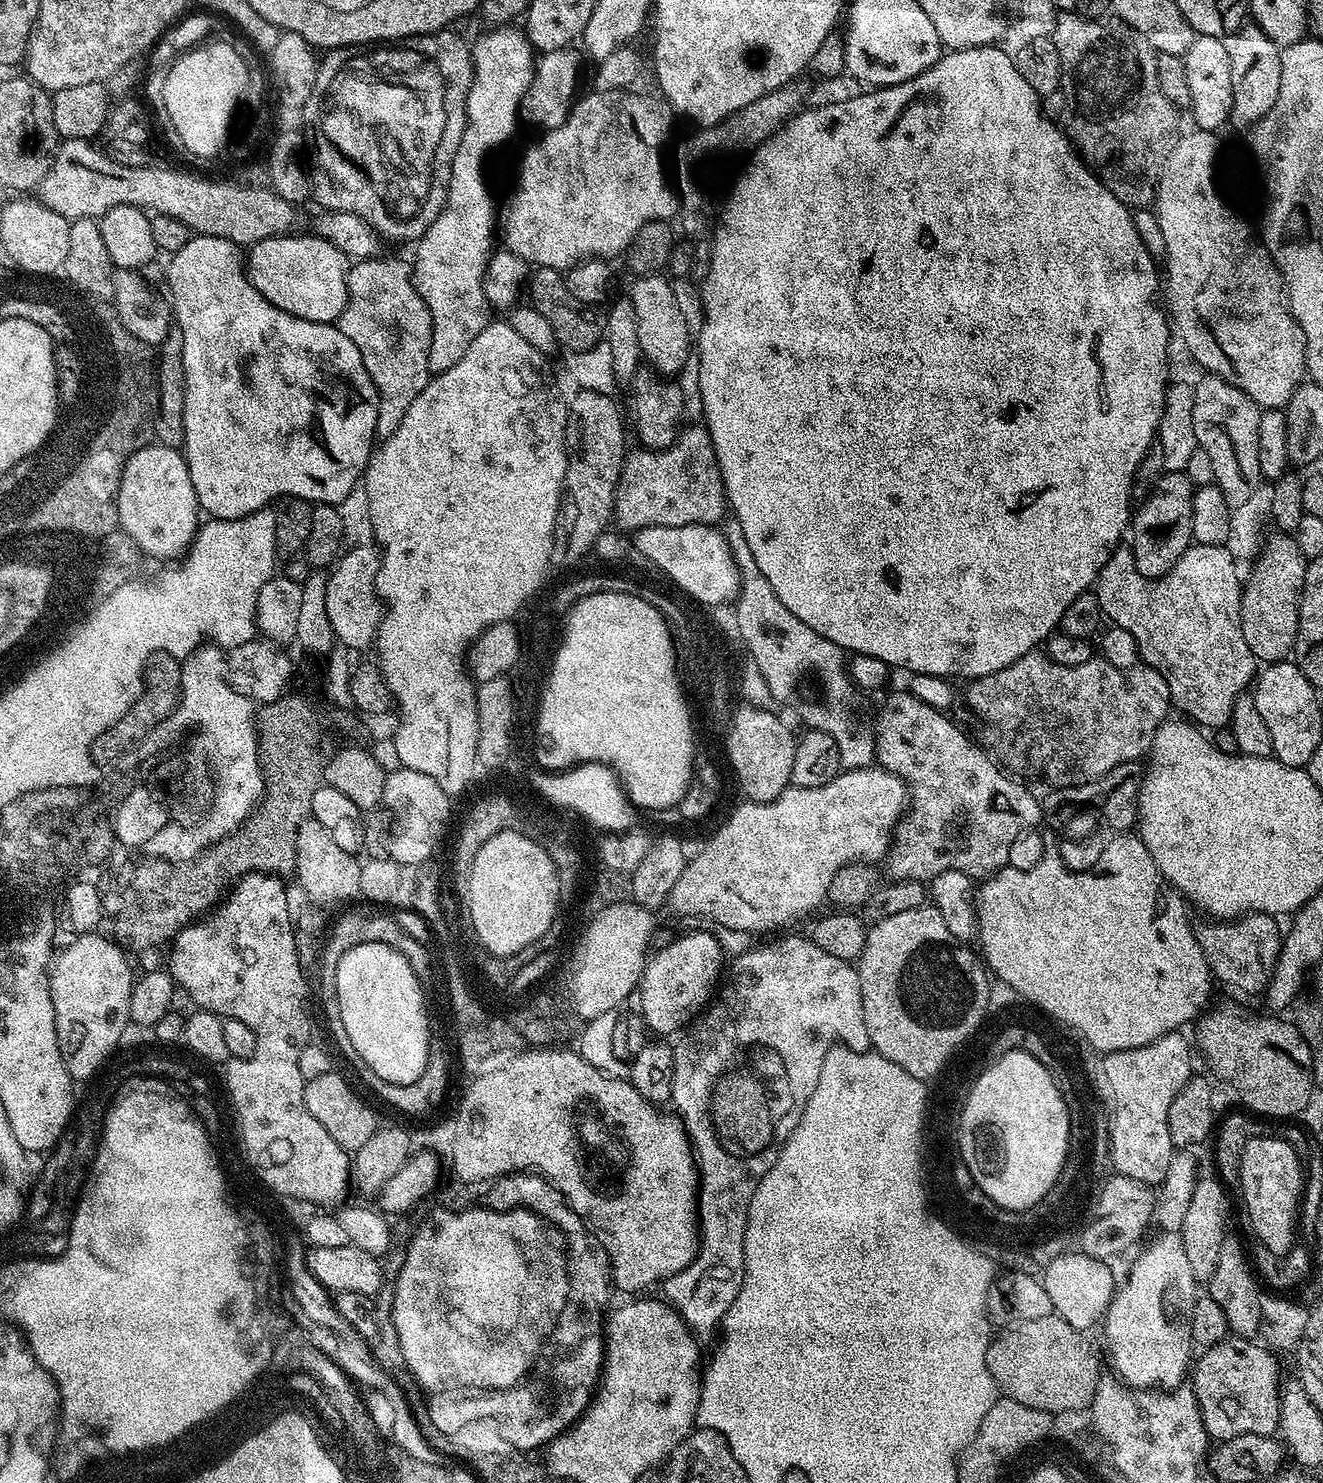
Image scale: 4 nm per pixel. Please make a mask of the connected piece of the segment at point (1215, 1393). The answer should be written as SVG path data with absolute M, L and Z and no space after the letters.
M1229 1338L1212 1348L1203 1349L1195 1357L1194 1367L1190 1372L1190 1387L1198 1398L1202 1422L1213 1441L1223 1442L1242 1434L1271 1436L1280 1427L1282 1379L1280 1380L1280 1364L1276 1361L1278 1356L1271 1347L1263 1343L1255 1344L1256 1342L1252 1338Z

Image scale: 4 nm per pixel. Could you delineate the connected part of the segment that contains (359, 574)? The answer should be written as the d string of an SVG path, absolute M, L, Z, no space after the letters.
M375 543L349 547L327 575L326 612L337 641L354 650L368 649L375 643L383 616L383 601L376 595L380 553Z

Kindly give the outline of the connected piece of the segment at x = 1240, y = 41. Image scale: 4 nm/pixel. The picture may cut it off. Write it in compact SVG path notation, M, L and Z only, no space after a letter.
M1254 22L1245 23L1233 32L1227 45L1230 54L1230 82L1234 86L1232 115L1239 121L1254 120L1278 102L1278 90L1282 90L1281 45L1266 38L1264 31Z

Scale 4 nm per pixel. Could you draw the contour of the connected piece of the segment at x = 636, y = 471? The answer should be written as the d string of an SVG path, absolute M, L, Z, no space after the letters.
M685 427L664 451L649 451L643 446L629 451L616 487L614 524L628 534L654 526L719 525L729 511L728 495L722 482L714 442L708 429Z

